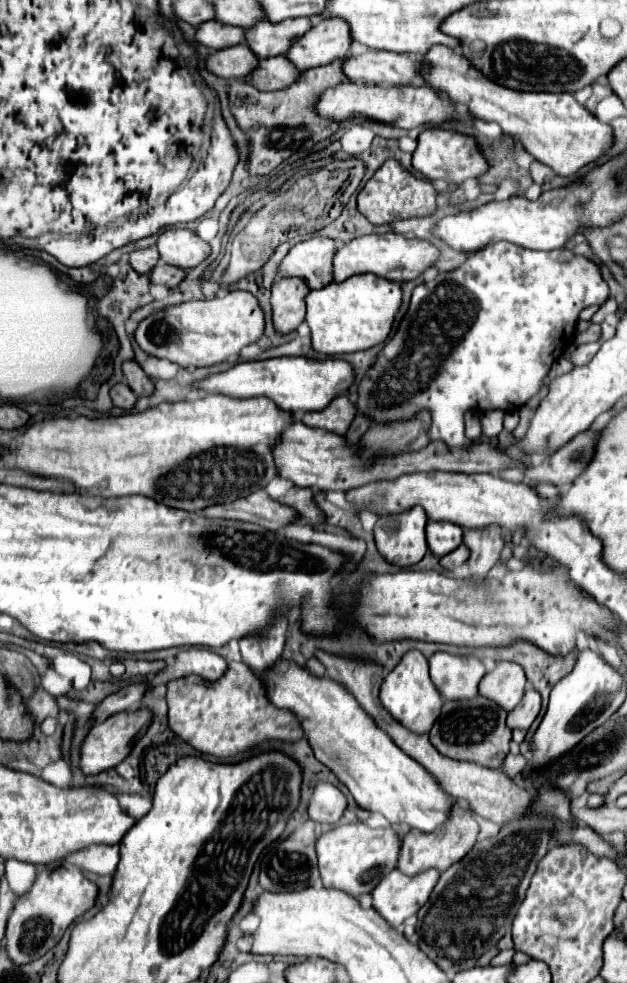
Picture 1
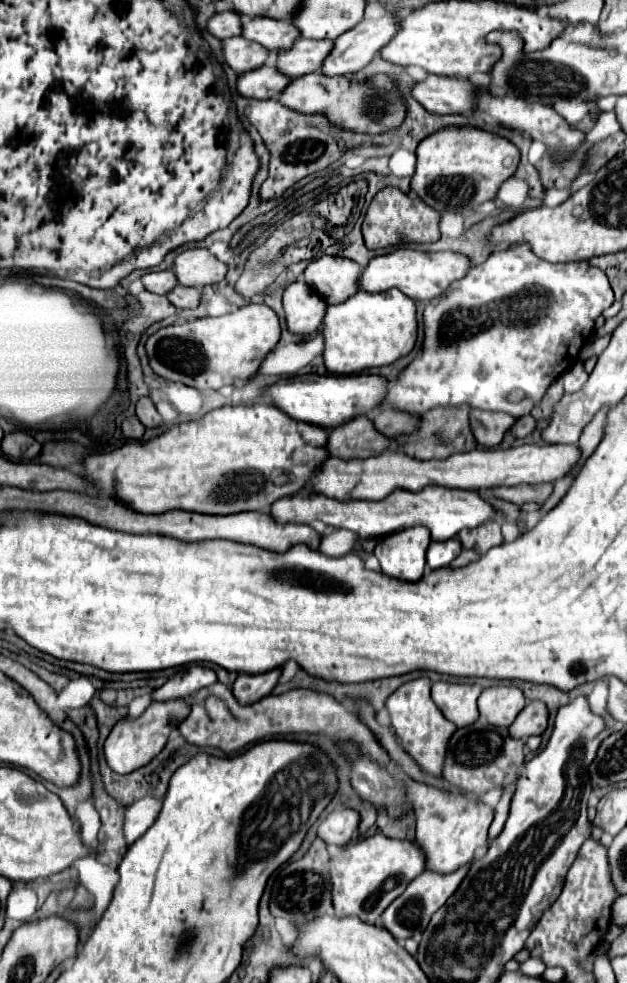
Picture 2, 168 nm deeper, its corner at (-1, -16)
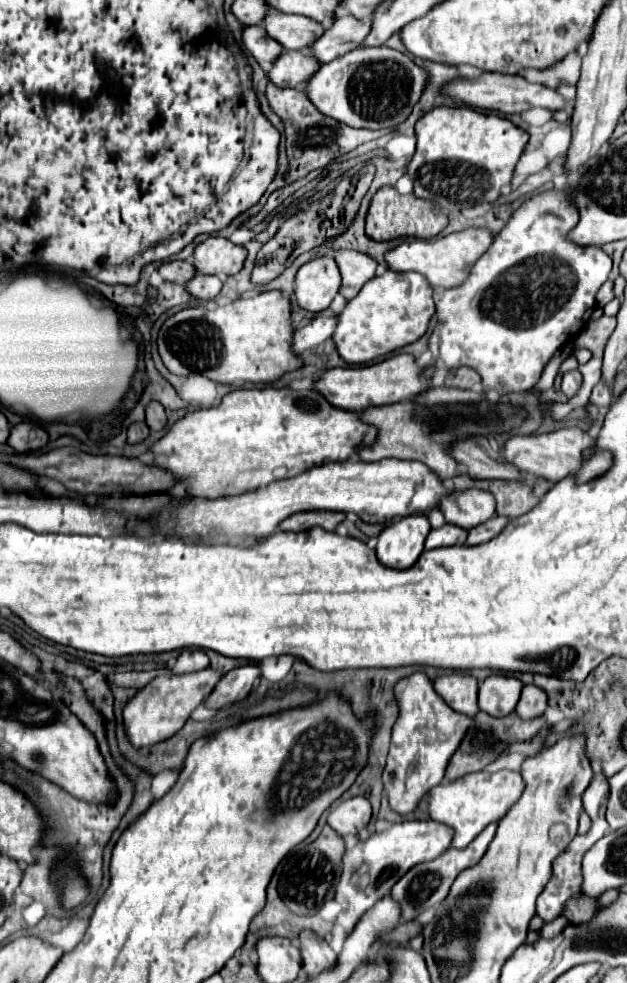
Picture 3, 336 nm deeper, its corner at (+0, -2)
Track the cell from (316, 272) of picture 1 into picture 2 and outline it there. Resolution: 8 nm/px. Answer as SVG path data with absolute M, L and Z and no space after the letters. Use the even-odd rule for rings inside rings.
M323 254L311 260L311 264L303 270L303 280L315 288L327 304L339 304L357 292L357 278L361 270L363 268L353 264L353 260Z

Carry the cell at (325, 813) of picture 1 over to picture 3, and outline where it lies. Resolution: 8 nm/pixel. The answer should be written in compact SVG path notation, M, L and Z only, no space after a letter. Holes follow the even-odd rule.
M356 796L350 800L340 802L328 816L328 824L340 834L340 836L348 836L348 834L358 834L360 830L364 830L368 826L372 818L372 808L370 802L364 796Z

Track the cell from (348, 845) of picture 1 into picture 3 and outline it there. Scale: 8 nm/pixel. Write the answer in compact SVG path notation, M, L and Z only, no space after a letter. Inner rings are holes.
M404 820L394 824L386 832L376 832L368 840L358 842L354 848L346 850L344 854L344 868L342 878L336 888L336 900L344 906L342 914L338 916L338 924L344 926L346 934L352 932L356 922L368 912L378 900L390 894L392 886L416 864L430 862L438 858L444 850L452 844L452 828L432 822L432 820Z

